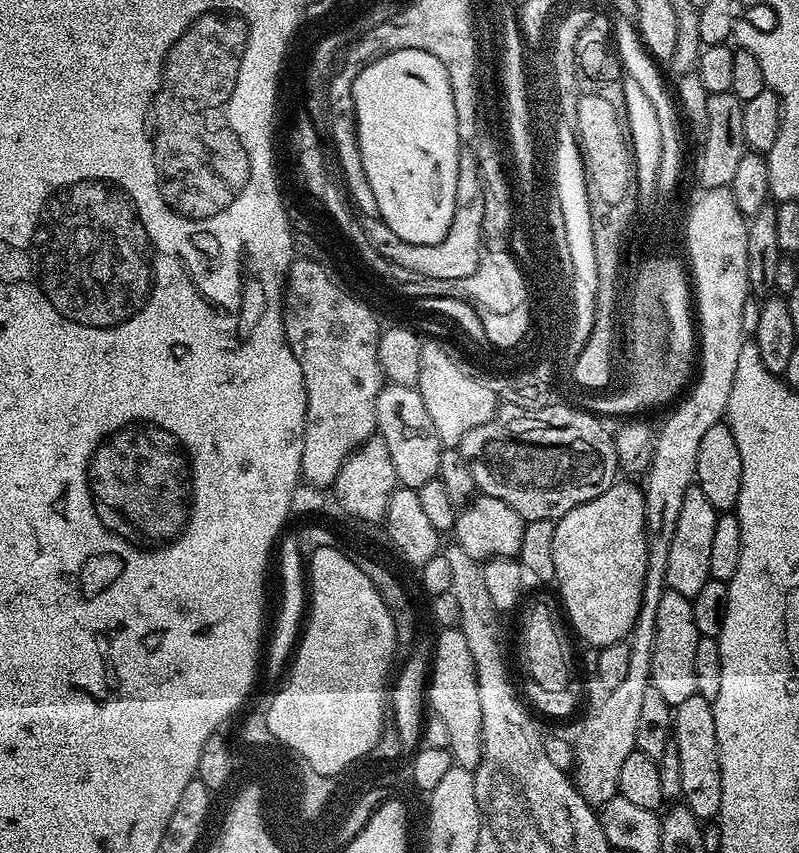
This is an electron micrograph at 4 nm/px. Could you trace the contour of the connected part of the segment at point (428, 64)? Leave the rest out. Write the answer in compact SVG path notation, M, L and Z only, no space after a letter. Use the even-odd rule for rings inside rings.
M413 48L394 50L390 54L380 56L364 65L353 80L350 91L356 107L355 136L360 144L362 166L365 167L366 179L370 182L371 189L374 190L374 202L378 202L379 218L384 220L386 226L390 226L390 230L394 230L394 234L398 234L398 238L407 244L442 242L442 238L446 238L446 230L450 230L450 222L454 218L454 198L458 186L458 150L460 149L458 118L454 114L454 94L450 86L450 78L446 74L446 66L442 66L442 62L438 62L438 58L434 58L433 54L428 54L424 50L414 50Z

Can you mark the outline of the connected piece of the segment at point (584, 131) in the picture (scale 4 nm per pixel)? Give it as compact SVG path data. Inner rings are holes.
M585 91L578 102L578 130L576 135L579 149L583 155L583 164L591 191L606 202L618 203L628 195L630 158L626 144L621 137L626 132L626 125L618 122L618 113L610 101L599 94Z

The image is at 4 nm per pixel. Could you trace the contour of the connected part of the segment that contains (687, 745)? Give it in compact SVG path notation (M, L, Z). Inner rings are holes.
M701 696L686 698L686 702L675 705L672 717L672 742L678 746L678 763L682 766L682 804L688 807L700 822L712 822L720 815L720 803L722 802L722 770L720 769L720 751L718 750L718 730L714 730L714 710L712 701Z

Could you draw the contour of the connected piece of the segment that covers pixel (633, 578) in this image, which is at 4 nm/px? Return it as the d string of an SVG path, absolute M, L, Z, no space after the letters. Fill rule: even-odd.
M617 482L598 498L574 506L570 514L556 521L554 530L555 583L560 584L560 596L568 611L572 628L585 640L584 644L596 649L627 641L638 618L642 602L642 582L646 578L646 502L644 489L639 483Z

